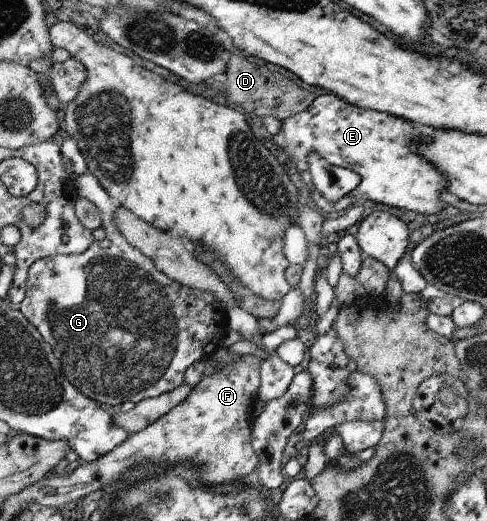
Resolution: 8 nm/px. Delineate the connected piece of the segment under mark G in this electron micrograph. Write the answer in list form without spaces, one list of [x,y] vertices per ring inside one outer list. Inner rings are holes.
[[[89,172],[75,179],[77,191],[81,196],[93,202],[101,216],[100,227],[105,231],[103,240],[94,240],[89,249],[82,254],[54,255],[50,258],[41,258],[33,262],[29,269],[28,292],[25,293],[25,300],[21,302],[20,311],[27,319],[40,331],[42,338],[53,347],[55,357],[60,362],[60,368],[64,376],[87,397],[95,398],[95,401],[108,409],[114,409],[124,402],[140,402],[148,397],[157,397],[160,394],[176,389],[185,382],[185,372],[189,366],[195,362],[208,360],[222,346],[225,334],[228,334],[228,308],[212,293],[190,289],[182,286],[181,283],[174,282],[168,275],[157,269],[153,259],[142,254],[141,250],[133,247],[127,238],[122,236],[122,231],[118,230],[117,223],[114,222],[114,214],[121,206],[118,198],[112,198],[105,188]]]

